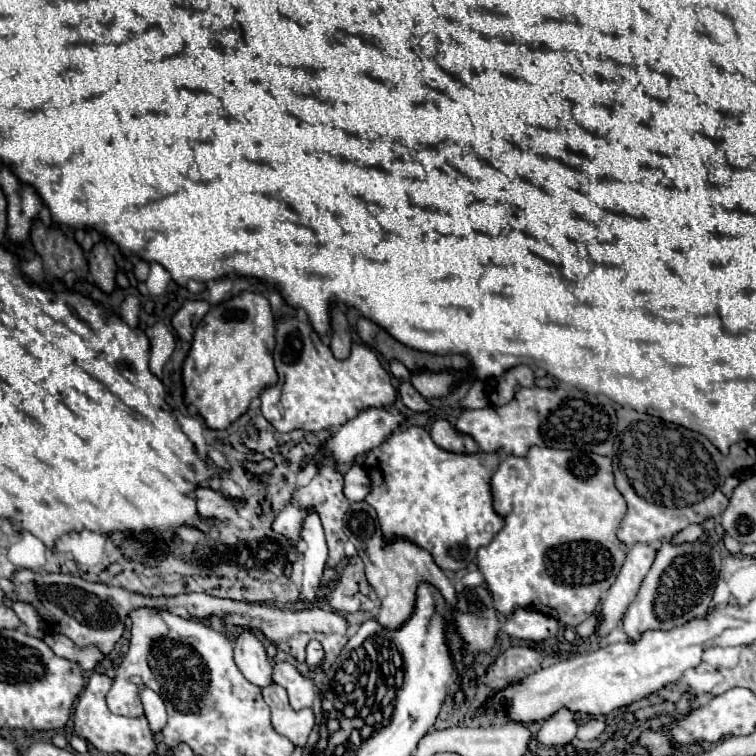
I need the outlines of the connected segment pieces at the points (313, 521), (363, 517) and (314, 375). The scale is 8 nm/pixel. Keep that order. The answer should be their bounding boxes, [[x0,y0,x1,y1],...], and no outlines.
[[299,516,327,600],[345,502,457,630],[261,318,397,432]]

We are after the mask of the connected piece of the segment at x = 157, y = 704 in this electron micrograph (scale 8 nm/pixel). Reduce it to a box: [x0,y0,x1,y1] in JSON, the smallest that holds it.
[141,688,167,734]

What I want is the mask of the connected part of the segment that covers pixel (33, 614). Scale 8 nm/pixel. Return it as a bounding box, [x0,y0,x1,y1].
[11,602,43,638]

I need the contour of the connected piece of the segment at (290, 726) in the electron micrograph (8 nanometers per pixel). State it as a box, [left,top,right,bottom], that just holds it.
[261,684,315,746]

